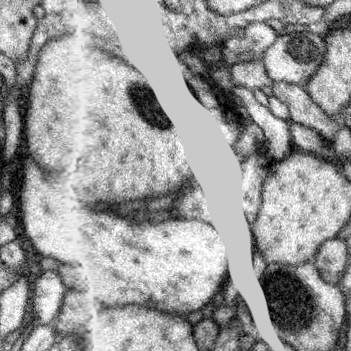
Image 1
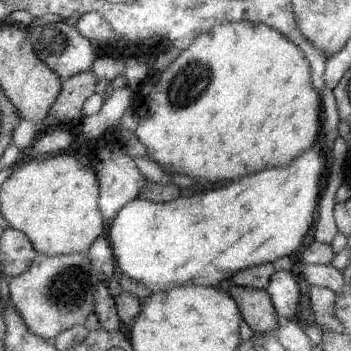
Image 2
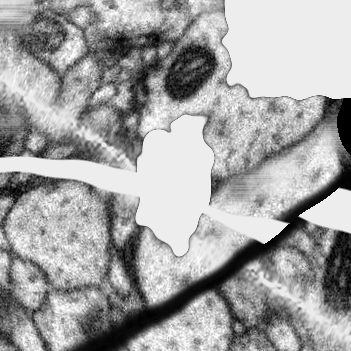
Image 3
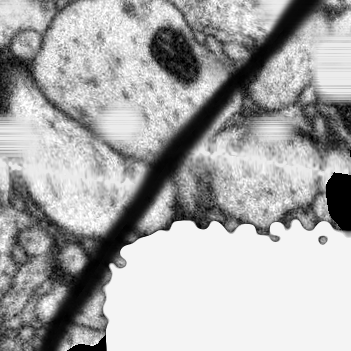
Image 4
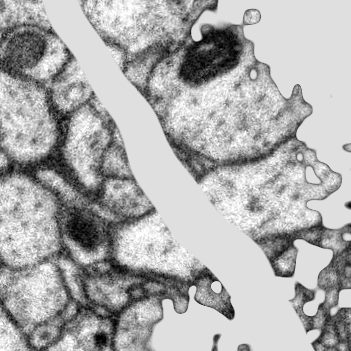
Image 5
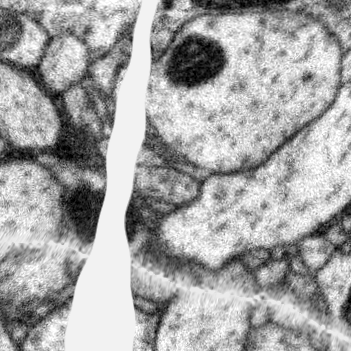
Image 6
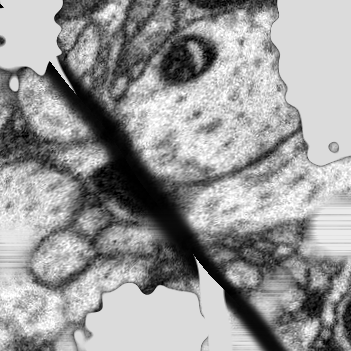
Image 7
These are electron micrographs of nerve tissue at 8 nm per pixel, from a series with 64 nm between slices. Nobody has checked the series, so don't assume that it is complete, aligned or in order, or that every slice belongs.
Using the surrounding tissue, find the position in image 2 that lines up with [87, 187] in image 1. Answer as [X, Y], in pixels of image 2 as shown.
[244, 168]

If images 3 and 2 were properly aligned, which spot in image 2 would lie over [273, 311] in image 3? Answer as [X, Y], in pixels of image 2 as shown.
[277, 309]

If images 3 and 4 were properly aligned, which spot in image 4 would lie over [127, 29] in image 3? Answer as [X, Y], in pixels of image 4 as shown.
[236, 22]

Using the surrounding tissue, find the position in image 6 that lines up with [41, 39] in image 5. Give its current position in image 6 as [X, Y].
[18, 22]

